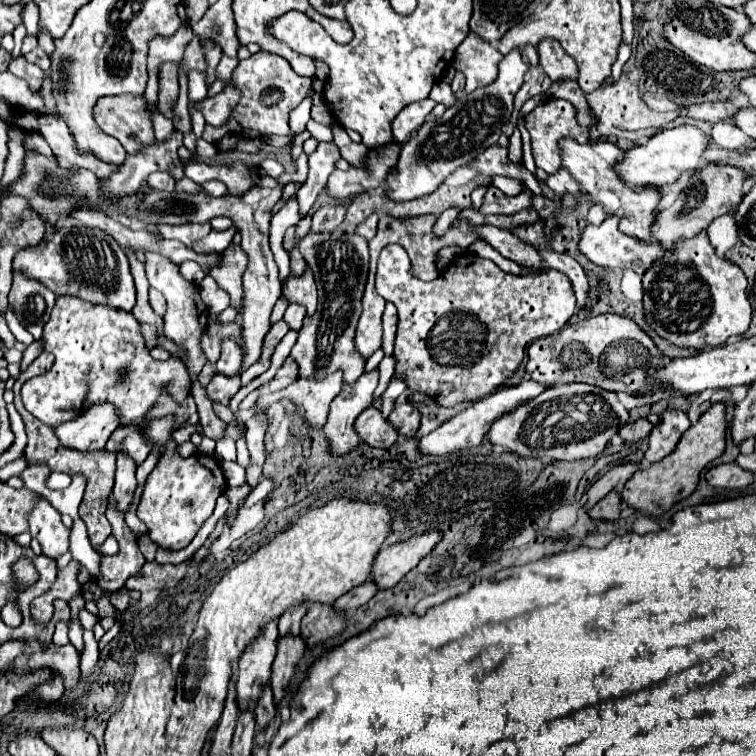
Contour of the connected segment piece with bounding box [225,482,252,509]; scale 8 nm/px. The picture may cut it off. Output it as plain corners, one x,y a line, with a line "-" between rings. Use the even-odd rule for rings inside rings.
245,482
240,487
236,487
236,488
228,487
225,490
225,494
228,496
228,500
230,502
230,508
237,509
239,505
239,501
242,499
243,500
246,499
246,497
249,495
251,491
252,490
247,482

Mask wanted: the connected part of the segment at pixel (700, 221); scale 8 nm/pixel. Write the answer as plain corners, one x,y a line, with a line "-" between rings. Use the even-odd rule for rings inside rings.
710,162
708,166
704,166
702,170
698,170
690,176
688,188
682,190
682,194
676,198
674,206
660,212
656,224
652,226
652,234
662,242
662,246
668,246
668,244
676,242
678,238
692,238
694,234
698,234
698,230
708,228
708,224
714,218
734,212
738,208
738,204
744,198
742,186
746,180
748,180
748,176
738,166

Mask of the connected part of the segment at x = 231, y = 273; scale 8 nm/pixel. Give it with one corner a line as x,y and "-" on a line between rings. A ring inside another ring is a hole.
230,242
230,246
220,254
218,266
208,270
208,276
212,276
218,286
230,296
230,306
238,312
244,306
244,290
242,290
242,274
248,266
248,256
242,250
240,244

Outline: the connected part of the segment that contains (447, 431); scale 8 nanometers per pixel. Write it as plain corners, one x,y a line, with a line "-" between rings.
528,380
528,382
520,382
518,386
506,386
506,388
500,388
498,392
490,394
488,398
482,398
474,404
470,404
470,408
466,408
464,412
460,412
458,416
446,420
440,428
436,428
434,432
430,432
428,436
424,436
420,442
418,442
418,450
420,454
430,454
430,456
446,456
446,454
452,454
454,450
466,450
466,448
476,448
480,446
484,434
486,434
486,426
502,416
504,412
510,412
514,410
514,406
538,396
546,386
538,386
536,382

